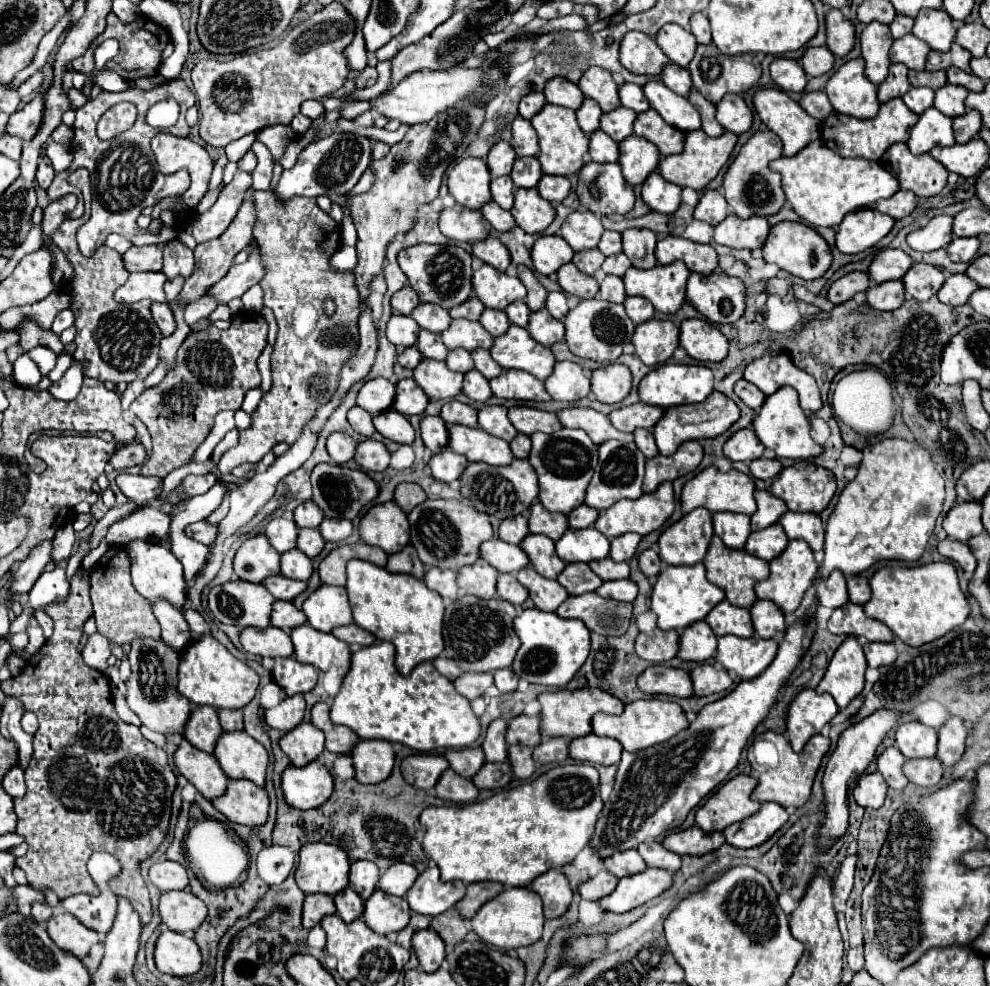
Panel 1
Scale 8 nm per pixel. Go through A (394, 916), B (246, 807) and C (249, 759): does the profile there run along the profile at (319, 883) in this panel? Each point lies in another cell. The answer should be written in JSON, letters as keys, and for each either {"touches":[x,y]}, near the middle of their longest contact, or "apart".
{"A":"apart","B":"apart","C":"apart"}

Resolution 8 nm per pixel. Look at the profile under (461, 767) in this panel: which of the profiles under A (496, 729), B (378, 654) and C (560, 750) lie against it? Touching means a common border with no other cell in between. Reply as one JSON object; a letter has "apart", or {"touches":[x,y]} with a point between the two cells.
{"A":{"touches":[483,753]},"B":{"touches":[459,748]},"C":"apart"}

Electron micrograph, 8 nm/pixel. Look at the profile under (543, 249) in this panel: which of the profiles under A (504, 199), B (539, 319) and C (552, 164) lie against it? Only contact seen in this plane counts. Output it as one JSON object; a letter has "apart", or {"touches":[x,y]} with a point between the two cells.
{"A":"apart","B":"apart","C":"apart"}

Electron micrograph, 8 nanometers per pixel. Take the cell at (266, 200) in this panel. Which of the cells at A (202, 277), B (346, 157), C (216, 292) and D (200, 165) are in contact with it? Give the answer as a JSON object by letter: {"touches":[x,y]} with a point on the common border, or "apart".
{"A":{"touches":[256,213]},"B":{"touches":[290,197]},"C":{"touches":[261,263]},"D":"apart"}

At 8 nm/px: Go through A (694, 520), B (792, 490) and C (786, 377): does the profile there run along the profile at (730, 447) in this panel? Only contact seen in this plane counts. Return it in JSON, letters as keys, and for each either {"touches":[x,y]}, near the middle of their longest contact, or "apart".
{"A":"apart","B":"apart","C":"apart"}

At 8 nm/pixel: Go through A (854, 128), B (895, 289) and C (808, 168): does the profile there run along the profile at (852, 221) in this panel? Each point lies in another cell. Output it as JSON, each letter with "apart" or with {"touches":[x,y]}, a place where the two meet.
{"A":"apart","B":"apart","C":{"touches":[853,210]}}

